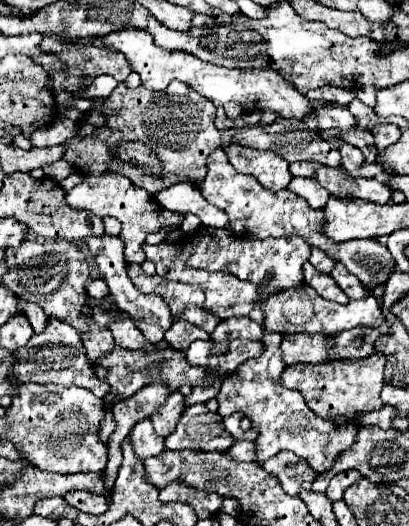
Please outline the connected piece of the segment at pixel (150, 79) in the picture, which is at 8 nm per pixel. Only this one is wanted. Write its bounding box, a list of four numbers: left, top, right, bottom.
[57,28,313,120]

